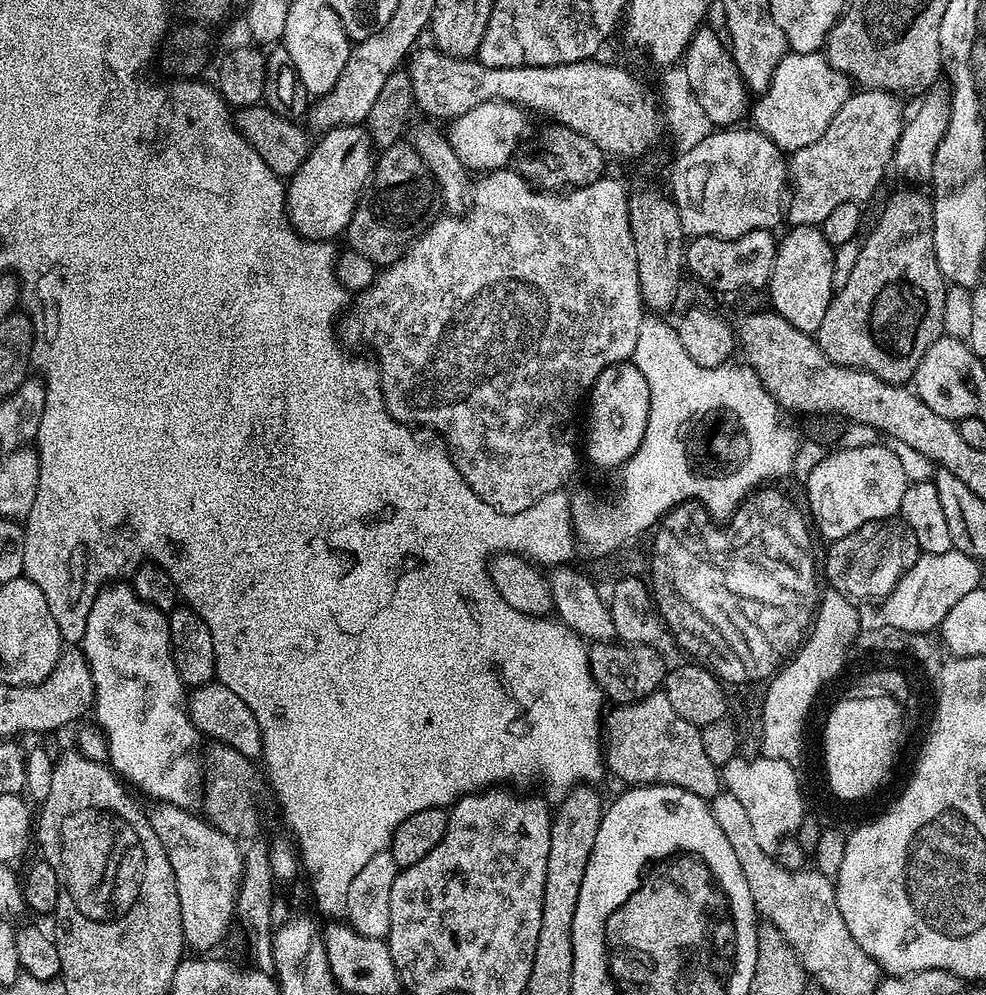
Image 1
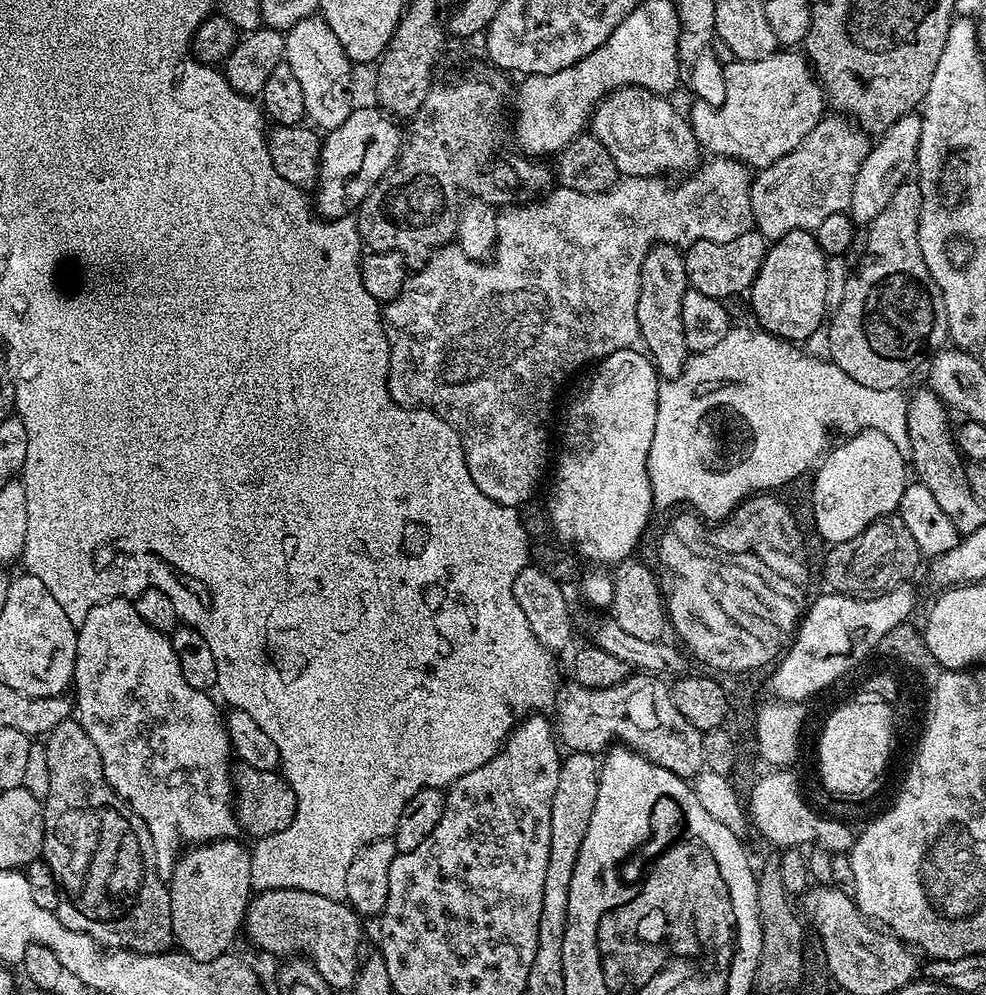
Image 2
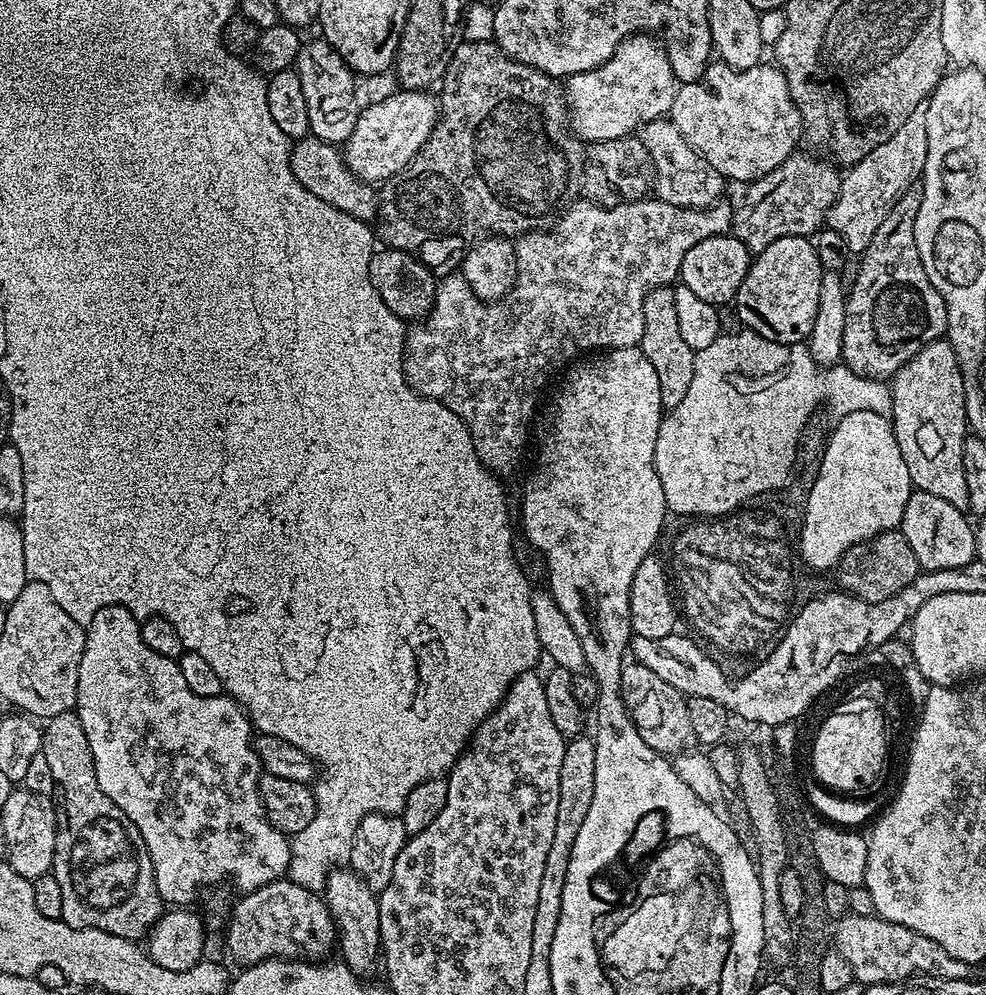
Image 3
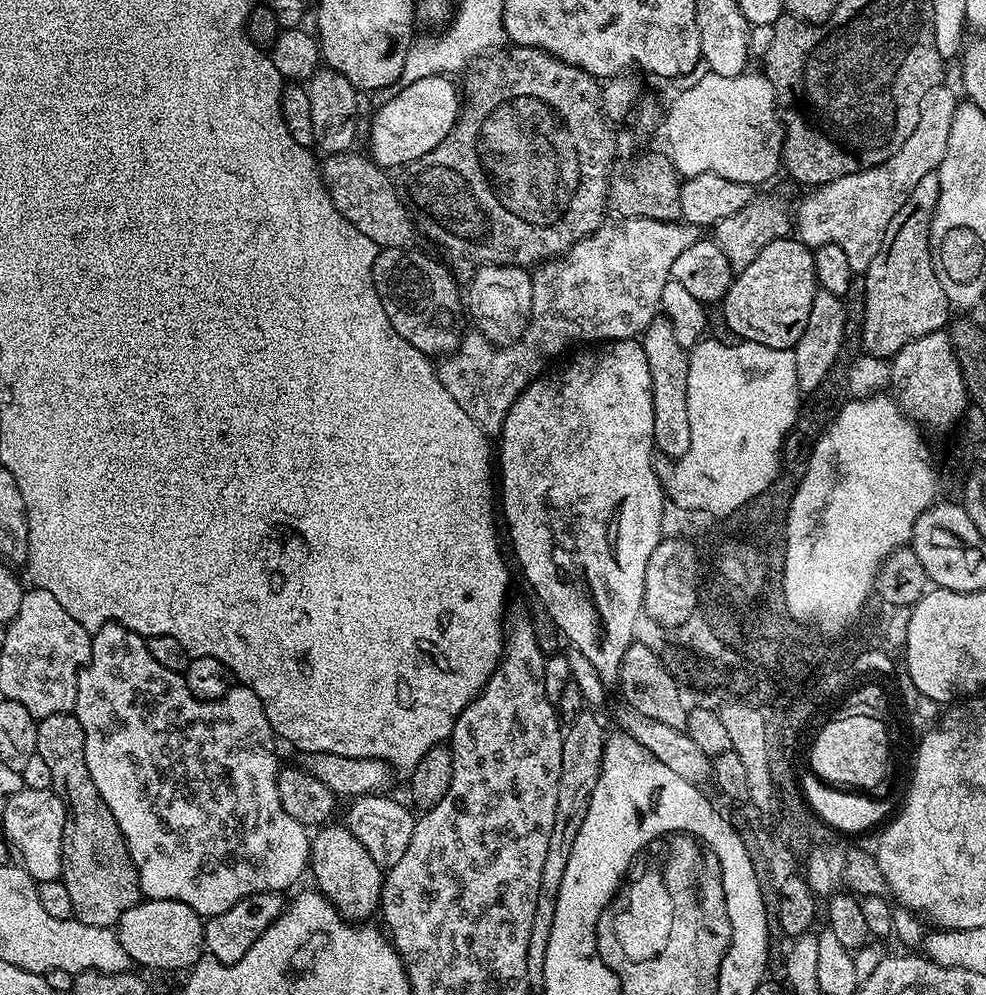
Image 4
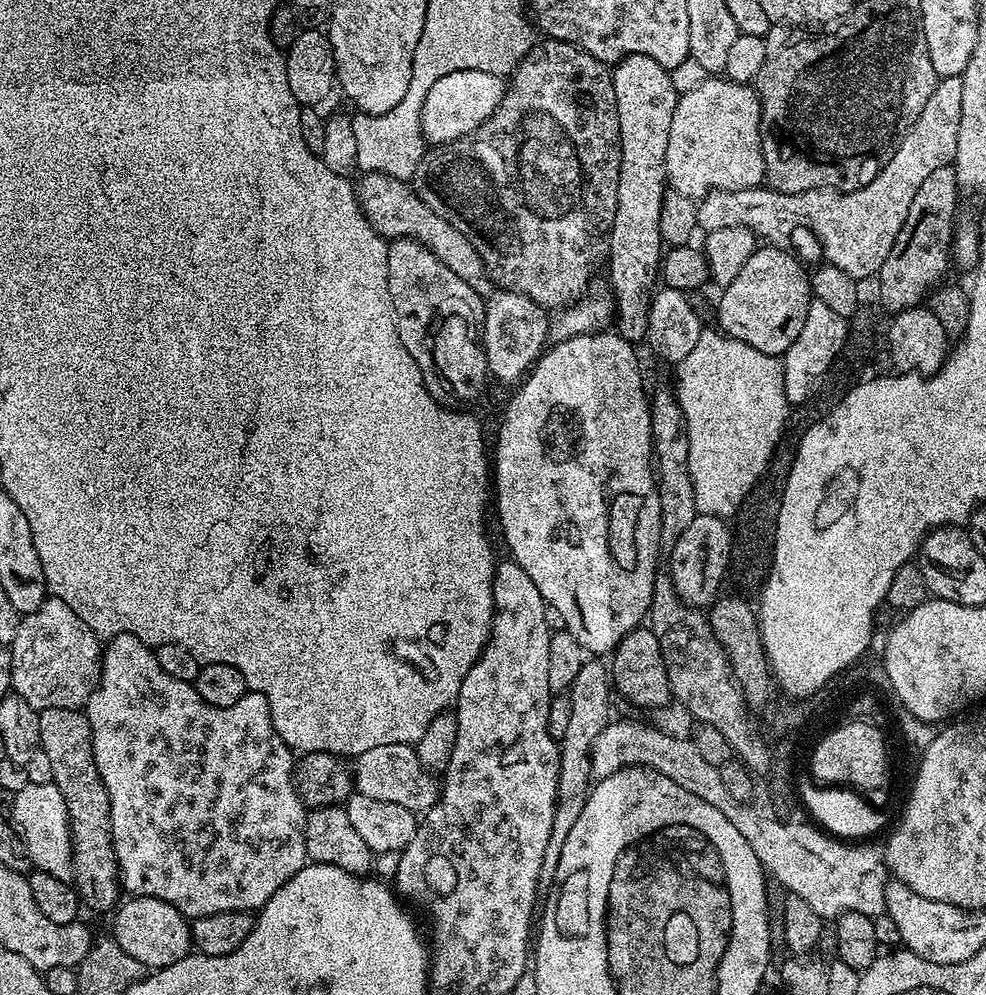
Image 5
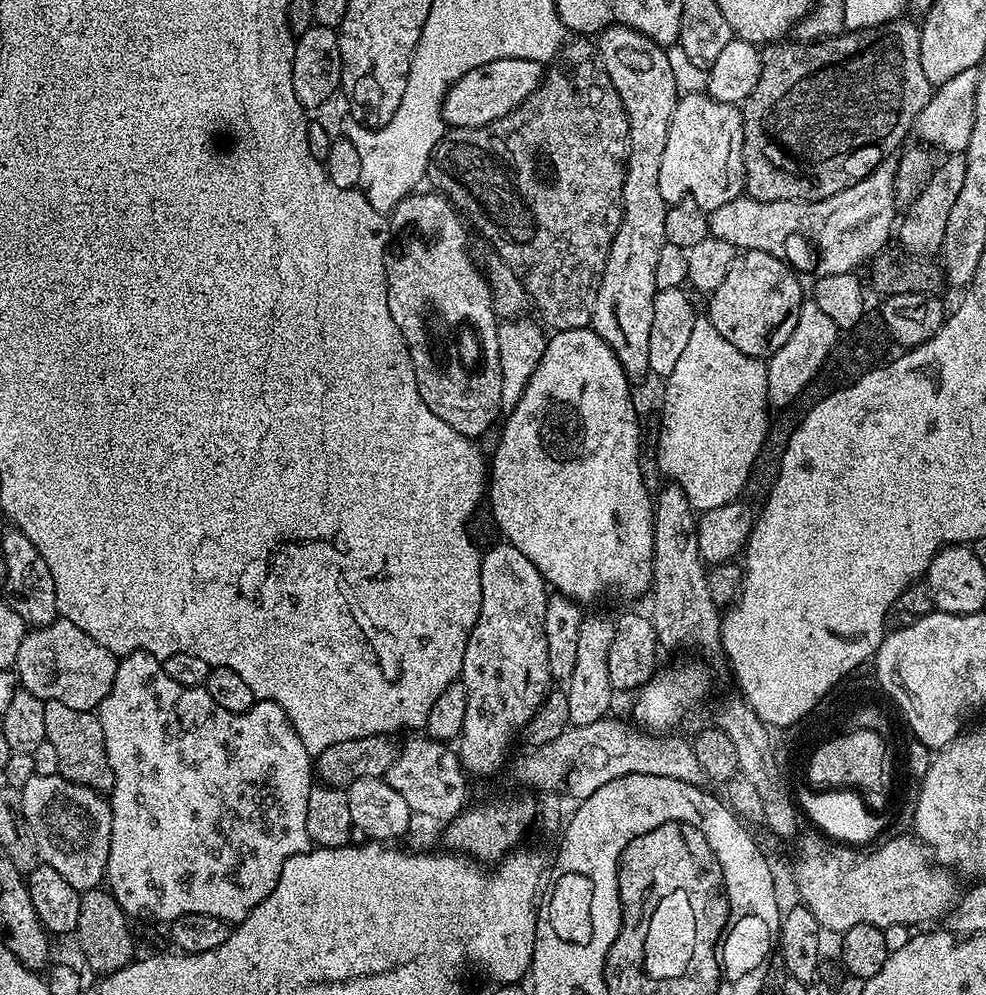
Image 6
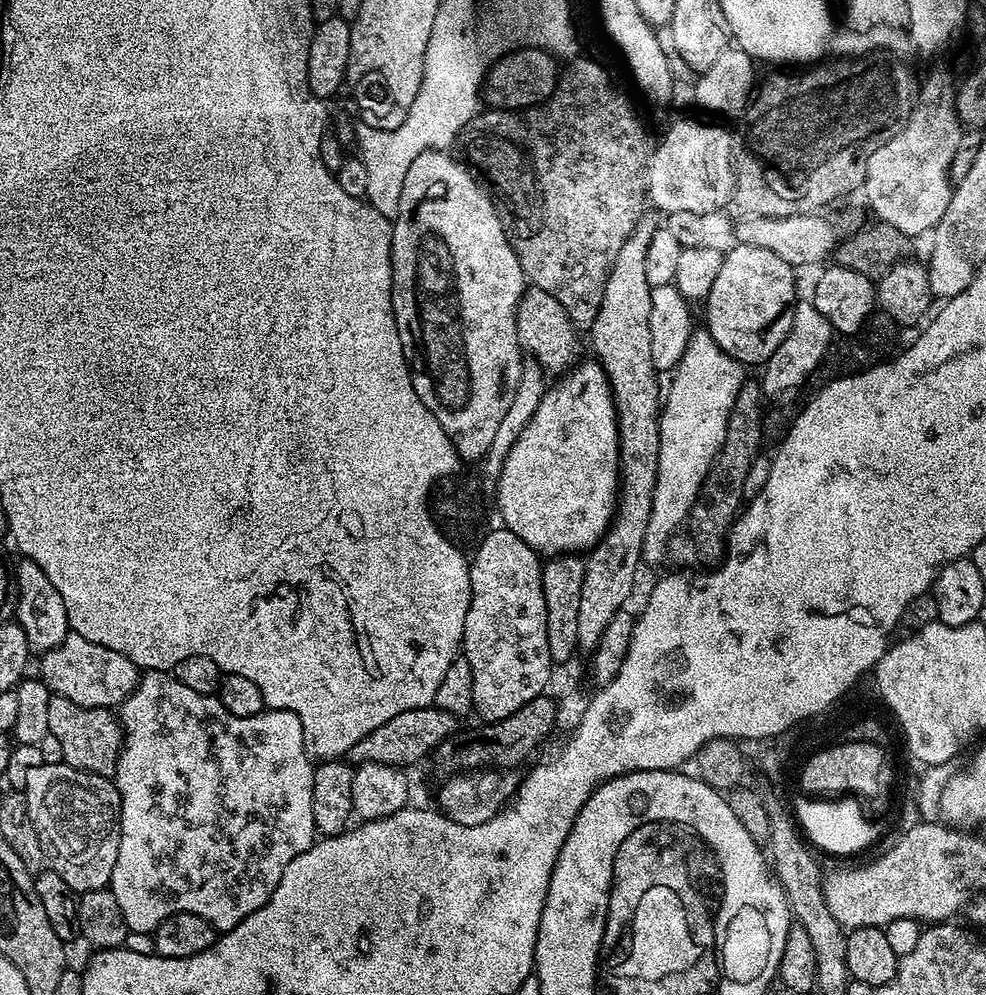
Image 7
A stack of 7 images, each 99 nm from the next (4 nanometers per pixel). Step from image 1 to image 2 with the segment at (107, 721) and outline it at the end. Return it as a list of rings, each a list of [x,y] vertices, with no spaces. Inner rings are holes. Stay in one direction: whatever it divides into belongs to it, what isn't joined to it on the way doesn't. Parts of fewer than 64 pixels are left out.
[[[131,599],[104,600],[88,611],[84,623],[79,625],[76,634],[76,665],[72,679],[74,692],[76,688],[75,715],[80,725],[86,730],[86,734],[90,734],[90,742],[98,746],[106,782],[132,807],[134,814],[138,814],[138,818],[146,822],[146,830],[150,830],[150,838],[154,842],[156,851],[156,869],[165,882],[172,879],[172,872],[185,846],[208,845],[216,840],[231,840],[237,835],[235,832],[238,832],[238,825],[234,811],[234,753],[225,717],[222,712],[220,716],[219,710],[216,709],[217,701],[215,699],[212,701],[213,697],[209,693],[194,690],[188,685],[186,678],[182,675],[178,655],[174,652],[171,639],[165,633],[154,630],[154,626],[146,626],[146,622],[142,622],[142,617],[139,616],[136,605]]]

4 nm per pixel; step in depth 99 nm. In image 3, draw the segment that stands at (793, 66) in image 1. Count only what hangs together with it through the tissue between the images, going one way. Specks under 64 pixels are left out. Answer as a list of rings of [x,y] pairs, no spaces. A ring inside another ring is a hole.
[[[719,62],[709,63],[703,82],[677,87],[670,119],[690,147],[706,158],[706,162],[710,162],[710,166],[714,166],[714,170],[718,170],[728,182],[751,182],[770,174],[770,170],[786,162],[786,158],[797,151],[796,143],[802,140],[800,111],[790,98],[790,86],[786,86],[786,78],[779,68],[768,62],[755,64],[750,70],[741,72]]]

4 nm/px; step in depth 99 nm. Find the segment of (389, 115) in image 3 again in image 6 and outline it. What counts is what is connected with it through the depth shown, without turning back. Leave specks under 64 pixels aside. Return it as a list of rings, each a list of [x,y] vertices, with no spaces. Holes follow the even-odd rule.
[[[498,58],[494,62],[486,62],[486,66],[470,70],[448,87],[444,99],[444,123],[453,129],[477,128],[502,118],[530,98],[545,75],[545,65],[539,60]]]

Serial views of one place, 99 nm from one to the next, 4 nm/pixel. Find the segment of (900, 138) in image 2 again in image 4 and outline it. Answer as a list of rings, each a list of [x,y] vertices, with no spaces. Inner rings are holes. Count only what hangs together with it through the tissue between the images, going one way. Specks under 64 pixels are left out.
[[[941,86],[931,92],[924,99],[924,108],[918,118],[918,126],[914,126],[914,134],[902,142],[902,150],[894,154],[886,162],[875,164],[854,174],[846,174],[846,178],[838,178],[829,184],[821,184],[800,205],[794,208],[794,232],[803,244],[815,250],[833,244],[842,246],[846,250],[846,258],[850,261],[853,273],[863,274],[867,272],[870,262],[874,262],[874,254],[882,250],[882,238],[886,238],[886,226],[890,226],[894,214],[902,210],[902,202],[910,198],[910,190],[919,182],[925,174],[935,172],[939,168],[942,158],[946,154],[946,142],[950,142],[950,122],[954,122],[954,110],[958,103],[958,97],[947,86]]]

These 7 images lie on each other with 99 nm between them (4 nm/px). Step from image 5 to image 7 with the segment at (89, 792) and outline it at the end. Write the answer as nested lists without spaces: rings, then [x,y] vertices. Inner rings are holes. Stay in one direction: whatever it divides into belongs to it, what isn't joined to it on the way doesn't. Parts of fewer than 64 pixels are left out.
[[[52,695],[49,721],[48,735],[58,738],[65,764],[90,774],[115,777],[120,750],[124,747],[124,729],[109,709],[78,706],[78,702],[70,702],[70,698]]]

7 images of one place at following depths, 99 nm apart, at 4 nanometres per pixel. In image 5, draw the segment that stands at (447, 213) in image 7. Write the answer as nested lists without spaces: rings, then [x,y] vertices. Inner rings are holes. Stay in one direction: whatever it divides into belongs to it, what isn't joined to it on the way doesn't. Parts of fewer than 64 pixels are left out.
[[[407,238],[393,240],[388,245],[388,289],[390,290],[390,302],[394,306],[394,318],[396,319],[398,338],[402,338],[402,346],[406,346],[410,358],[414,358],[414,362],[418,362],[418,370],[422,374],[424,385],[430,395],[438,403],[445,406],[468,406],[471,400],[478,399],[484,392],[484,379],[487,381],[490,376],[486,354],[484,353],[485,297],[478,295],[470,286],[466,286],[466,282],[462,282],[462,278],[458,278],[458,274],[454,274],[454,270],[450,270],[450,266],[446,266],[430,250],[426,250],[426,246],[422,246],[418,242]]]

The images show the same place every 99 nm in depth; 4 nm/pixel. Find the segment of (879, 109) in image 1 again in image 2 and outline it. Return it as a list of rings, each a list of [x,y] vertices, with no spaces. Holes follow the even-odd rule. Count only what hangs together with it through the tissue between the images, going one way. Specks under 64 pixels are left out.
[[[825,115],[790,154],[755,173],[748,190],[755,231],[771,242],[790,234],[790,230],[812,232],[830,214],[848,212],[858,170],[871,145],[871,139],[847,117]]]

